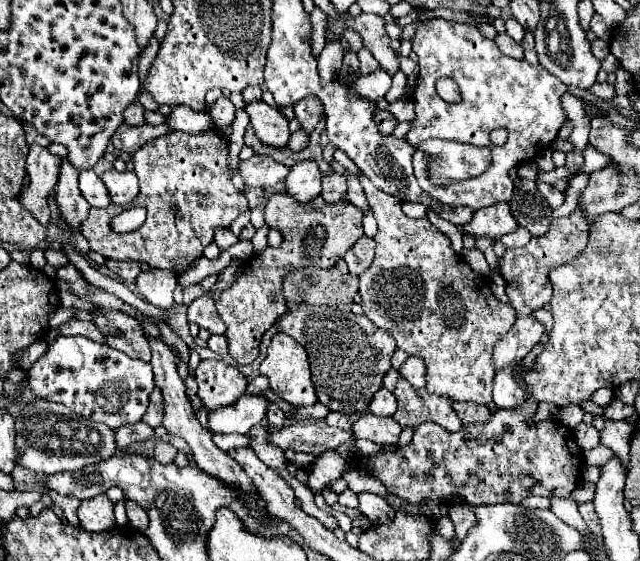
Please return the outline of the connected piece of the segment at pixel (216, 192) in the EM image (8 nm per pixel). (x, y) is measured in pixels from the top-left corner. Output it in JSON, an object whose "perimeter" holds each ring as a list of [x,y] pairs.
{"perimeter":[[[214,129],[208,133],[192,135],[184,131],[174,131],[170,135],[152,139],[144,143],[132,157],[134,173],[140,179],[140,193],[136,201],[132,201],[128,207],[144,207],[148,211],[148,217],[144,225],[132,233],[114,233],[110,229],[110,219],[124,211],[124,207],[110,204],[106,209],[90,209],[88,219],[82,225],[82,235],[88,239],[90,249],[104,255],[106,259],[116,261],[138,261],[148,263],[156,269],[168,269],[172,273],[184,273],[204,251],[206,245],[212,243],[214,231],[220,227],[228,227],[240,213],[248,209],[248,201],[244,193],[240,193],[228,175],[228,141],[220,137]]]}

